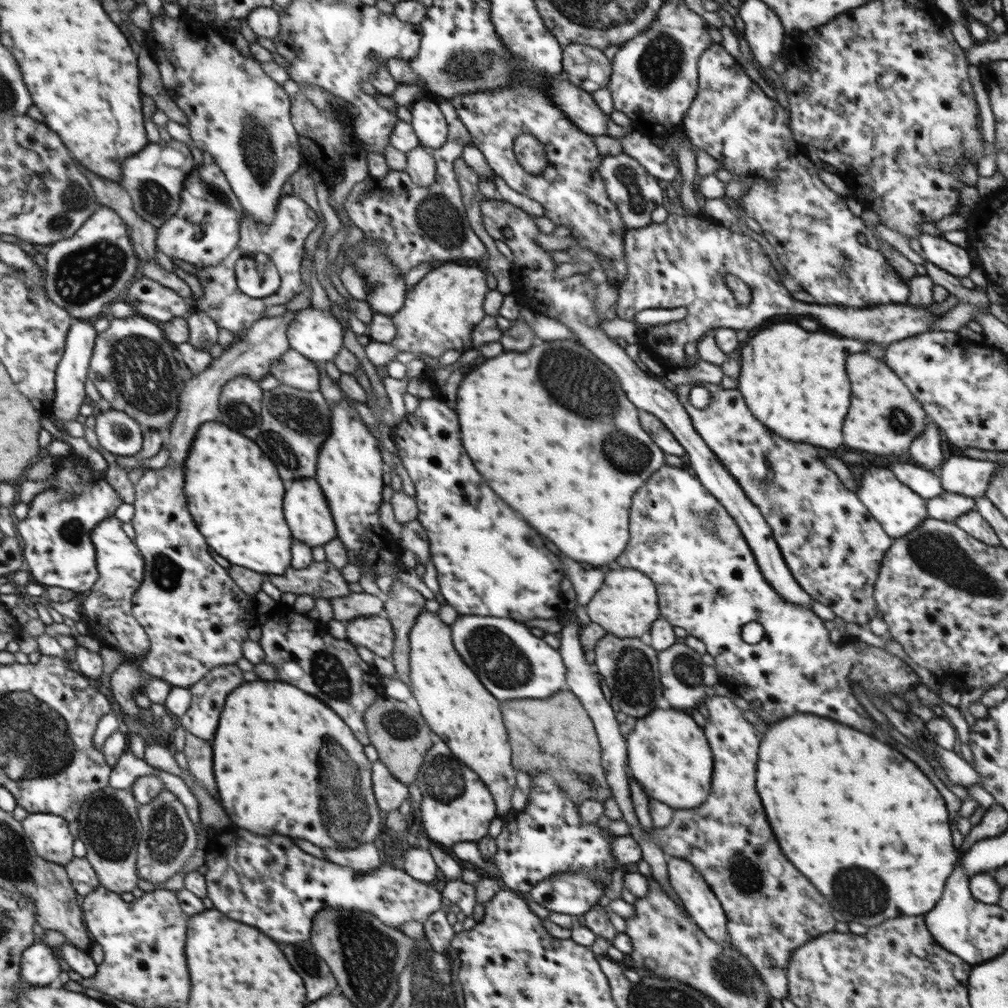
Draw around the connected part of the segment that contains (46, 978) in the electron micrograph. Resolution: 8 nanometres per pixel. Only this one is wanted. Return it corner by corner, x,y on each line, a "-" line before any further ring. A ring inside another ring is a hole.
42,939
26,950
26,970
22,970
21,978
30,987
49,986
60,974
60,966
52,956
52,948
40,944
40,941

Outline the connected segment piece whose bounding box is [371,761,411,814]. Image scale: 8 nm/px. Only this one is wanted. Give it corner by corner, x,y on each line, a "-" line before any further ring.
376,761
376,763
371,764
371,767
373,793
375,794
378,808
384,814
392,812
392,810
398,810
400,804
406,798
411,798
408,787
399,780
396,780
391,775
391,772
382,765
382,762

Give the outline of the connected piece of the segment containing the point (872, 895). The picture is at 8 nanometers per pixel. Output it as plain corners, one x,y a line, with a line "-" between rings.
796,714
790,718
784,718
772,723
764,734
764,740
760,742
760,754
758,754
758,772
756,772
756,790
762,798
762,806
766,810
768,822
778,838
778,844
786,858
825,896
832,910
841,911
848,921
858,922
864,926
873,927
888,918
898,916
918,916
926,914
936,906
936,902
942,896
946,878
954,870
954,864
958,860
958,850
952,844
952,832
950,832
950,818
944,798
936,790
936,786
930,782
930,778
908,758
904,758
898,750
890,748
888,744
882,744
874,740
868,734
862,734
850,726
838,724
828,718
818,718
812,714

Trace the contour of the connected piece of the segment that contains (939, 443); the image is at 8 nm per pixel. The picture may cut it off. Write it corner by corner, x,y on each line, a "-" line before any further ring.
927,416
927,428
911,442
908,452
916,465
937,472
944,460
945,446
942,431

